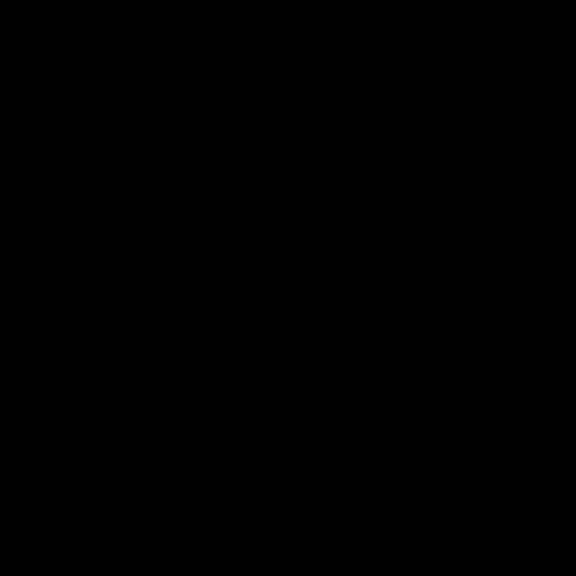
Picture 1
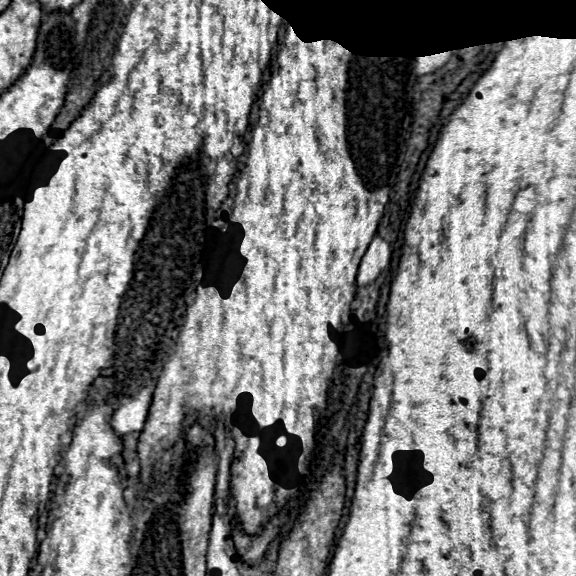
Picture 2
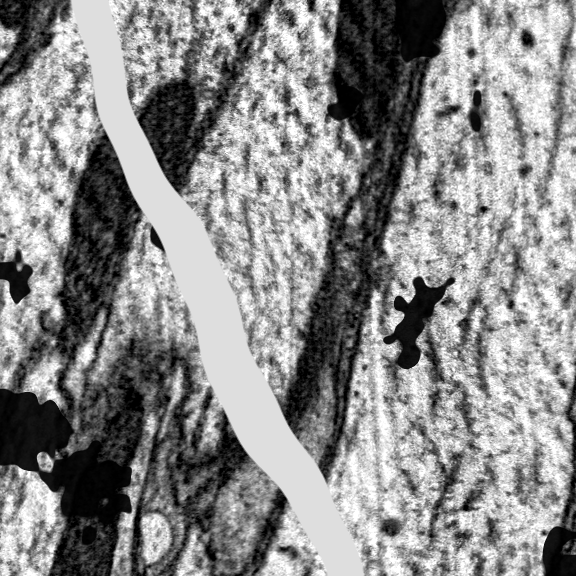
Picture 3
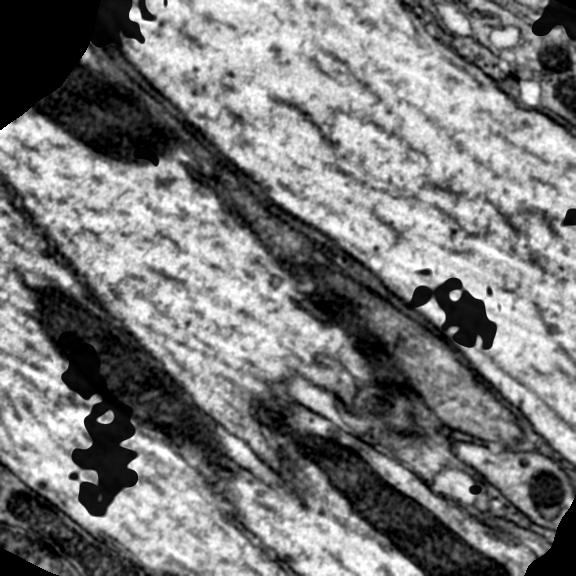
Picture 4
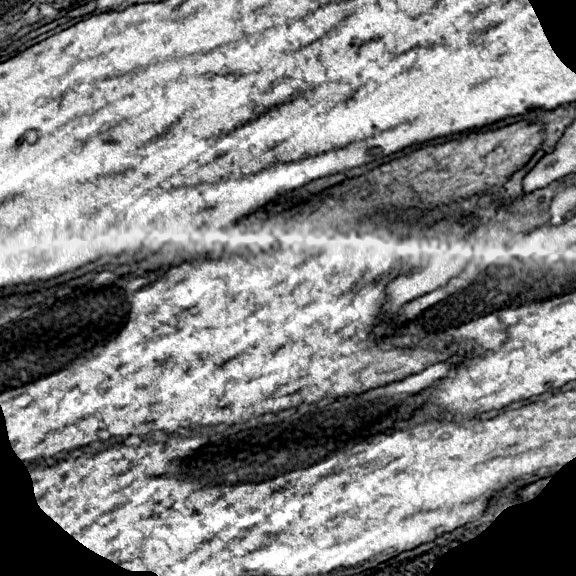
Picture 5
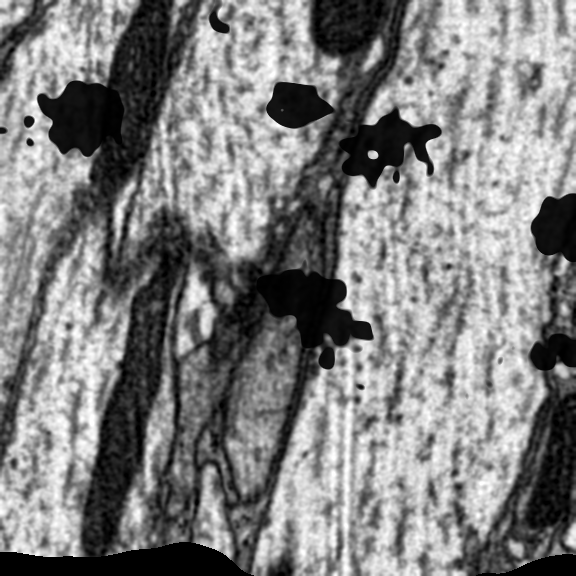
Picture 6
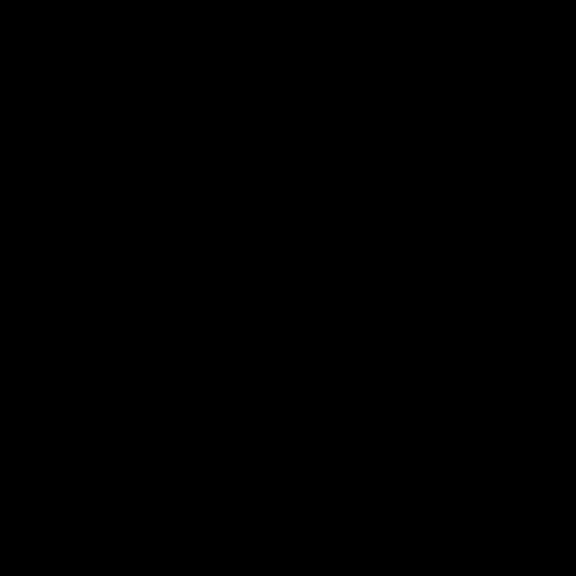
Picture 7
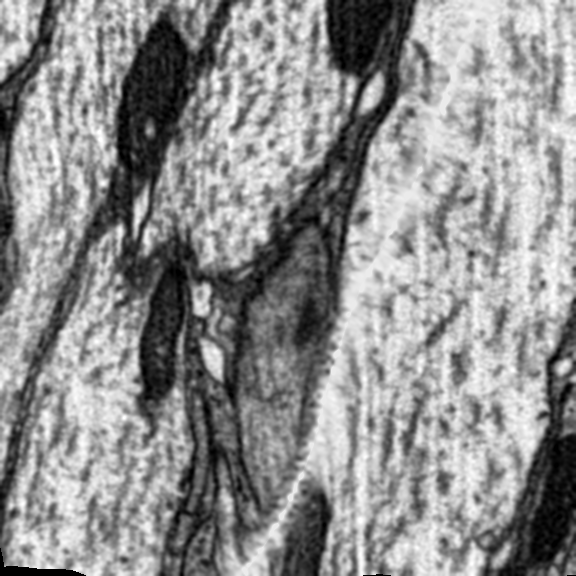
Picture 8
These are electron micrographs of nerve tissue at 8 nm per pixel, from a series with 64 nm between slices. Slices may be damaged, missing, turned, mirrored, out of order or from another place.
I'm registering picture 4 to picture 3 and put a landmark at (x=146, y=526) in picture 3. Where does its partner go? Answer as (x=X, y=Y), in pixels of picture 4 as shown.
(x=442, y=486)

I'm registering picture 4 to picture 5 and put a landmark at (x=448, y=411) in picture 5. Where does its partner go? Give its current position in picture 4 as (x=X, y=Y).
(x=209, y=480)

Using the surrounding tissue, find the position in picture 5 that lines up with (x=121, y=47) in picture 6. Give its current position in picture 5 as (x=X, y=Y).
(x=234, y=487)

